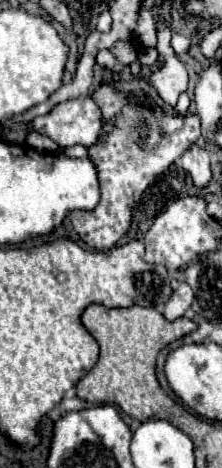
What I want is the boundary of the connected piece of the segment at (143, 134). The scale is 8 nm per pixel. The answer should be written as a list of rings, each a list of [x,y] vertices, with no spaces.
[[[102,84],[94,94],[94,102],[100,106],[106,126],[98,144],[90,146],[90,160],[94,160],[100,178],[100,204],[94,212],[72,212],[70,220],[78,236],[96,250],[112,248],[130,228],[134,202],[142,192],[162,174],[190,144],[200,138],[200,118],[194,114],[164,114],[162,110],[150,110],[140,104],[128,102],[124,96]]]

